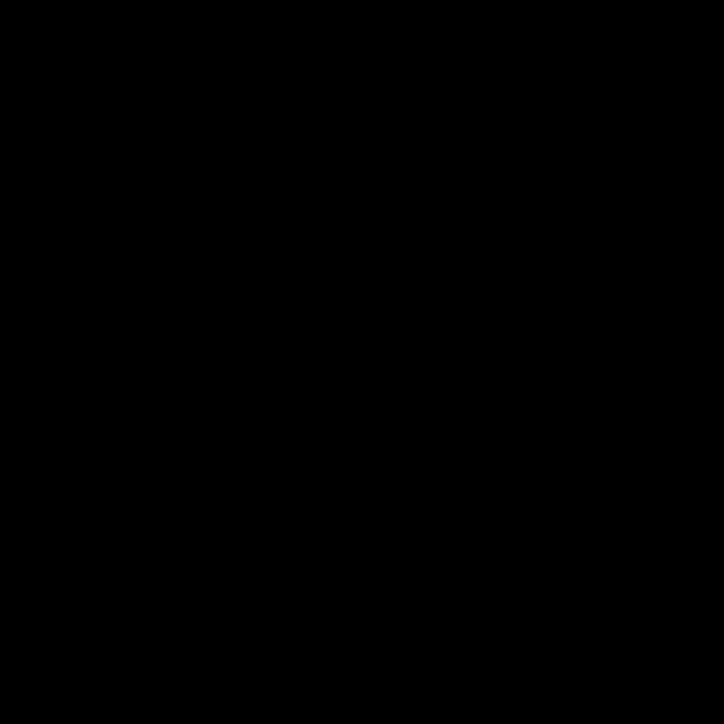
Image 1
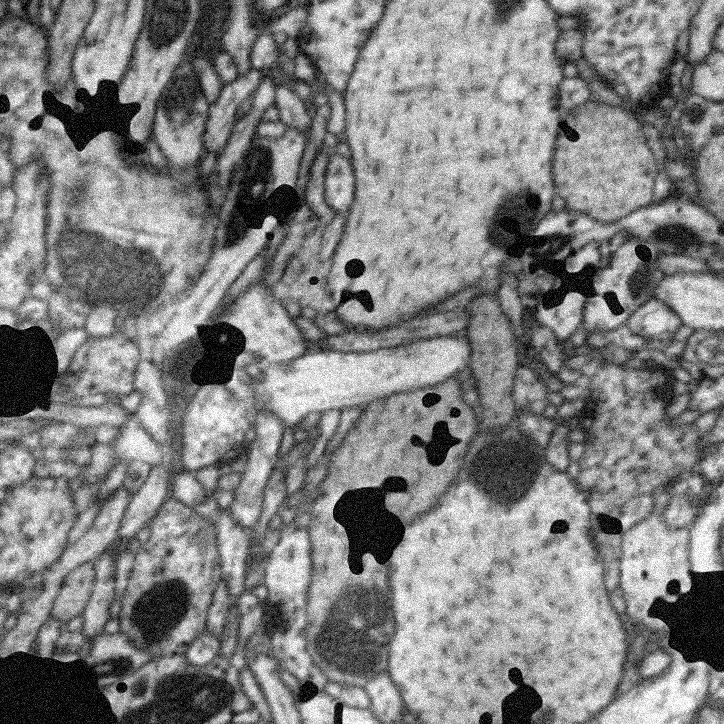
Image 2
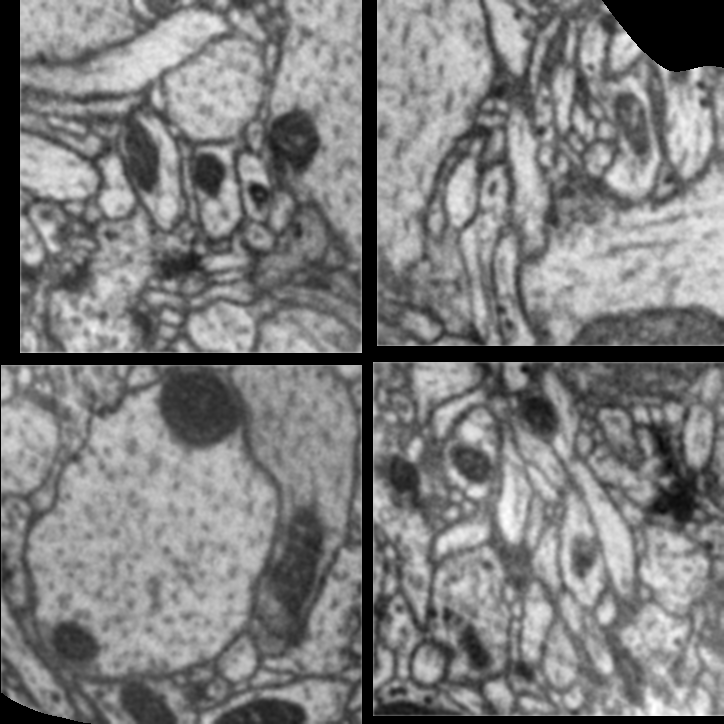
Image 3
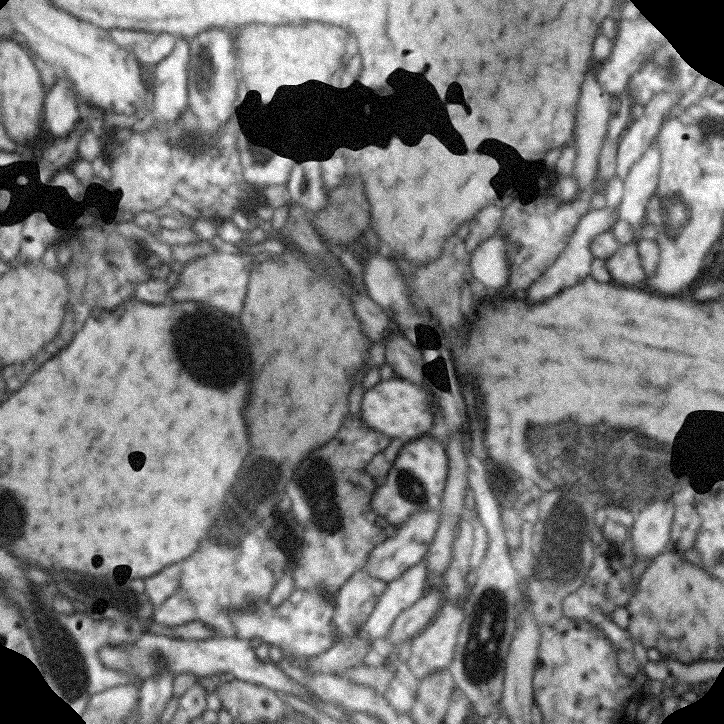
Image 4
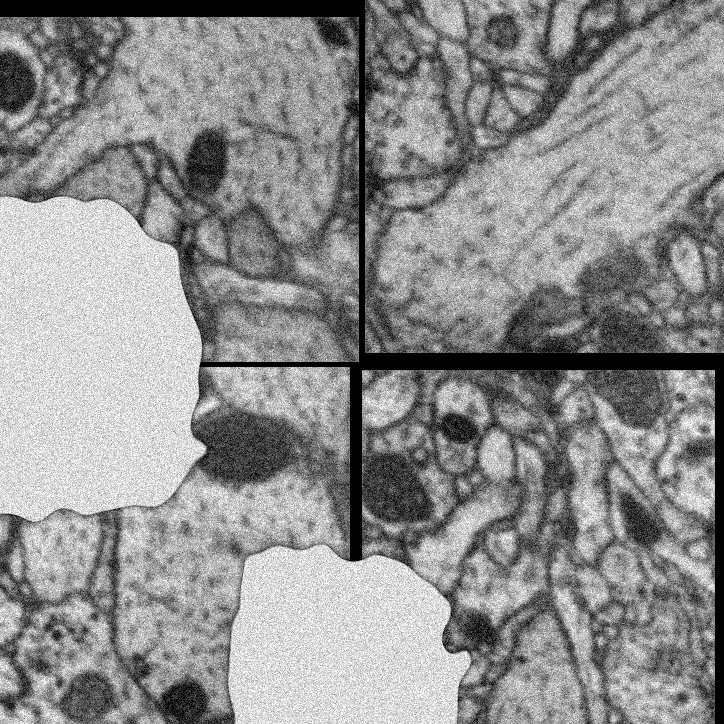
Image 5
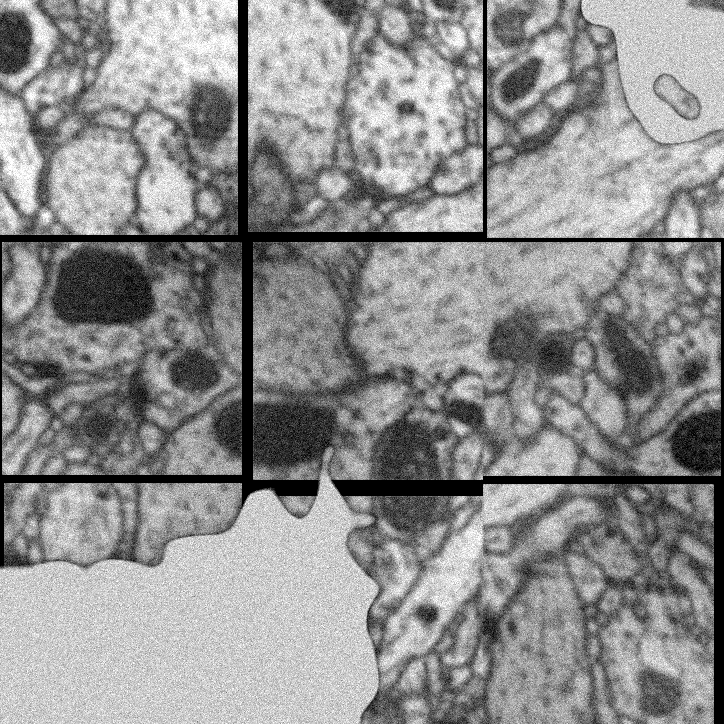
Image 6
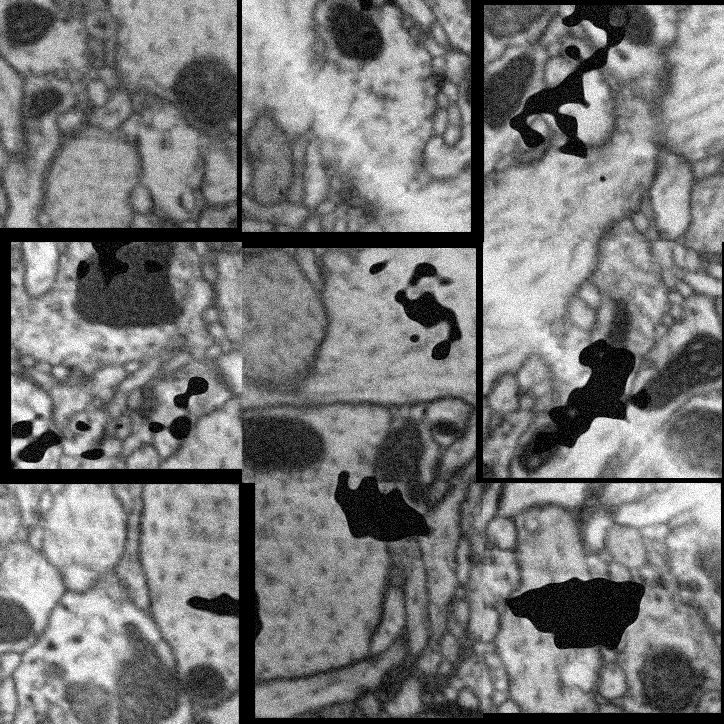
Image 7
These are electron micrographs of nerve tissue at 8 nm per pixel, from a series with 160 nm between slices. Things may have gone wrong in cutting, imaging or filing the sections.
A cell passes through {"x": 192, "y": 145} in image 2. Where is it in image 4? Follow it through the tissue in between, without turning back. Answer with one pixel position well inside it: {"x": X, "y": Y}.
{"x": 695, "y": 185}

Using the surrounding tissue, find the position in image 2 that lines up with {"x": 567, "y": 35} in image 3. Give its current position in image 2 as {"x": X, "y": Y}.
{"x": 291, "y": 5}

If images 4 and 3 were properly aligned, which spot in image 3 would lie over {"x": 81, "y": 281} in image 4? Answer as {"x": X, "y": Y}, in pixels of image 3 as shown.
{"x": 71, "y": 385}

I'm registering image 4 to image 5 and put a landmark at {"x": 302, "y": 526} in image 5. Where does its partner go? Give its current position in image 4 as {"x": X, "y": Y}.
{"x": 223, "y": 452}

